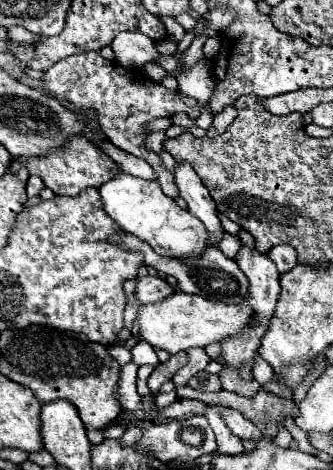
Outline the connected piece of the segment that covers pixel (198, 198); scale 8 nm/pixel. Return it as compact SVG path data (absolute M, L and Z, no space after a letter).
M178 164L174 172L180 196L188 204L188 212L194 214L208 230L208 244L218 248L220 240L224 238L224 228L218 218L216 204L212 202L212 196L208 190L202 186L198 174L188 166L188 164Z

